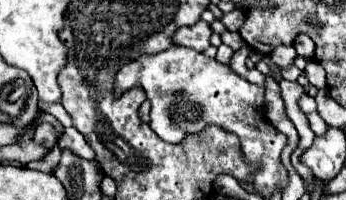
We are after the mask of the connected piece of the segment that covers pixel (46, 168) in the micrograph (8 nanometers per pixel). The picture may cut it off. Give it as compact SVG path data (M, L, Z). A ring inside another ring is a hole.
M58 140L51 148L50 152L41 160L33 161L26 165L29 169L37 169L39 171L50 173L61 159L61 150L58 146Z

